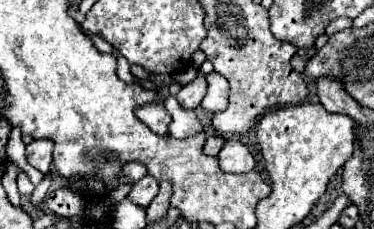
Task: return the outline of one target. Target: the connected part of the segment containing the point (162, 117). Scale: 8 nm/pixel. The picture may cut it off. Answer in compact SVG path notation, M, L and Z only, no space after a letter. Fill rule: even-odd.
M152 102L152 104L146 104L146 106L138 106L136 110L136 116L156 134L164 136L164 138L170 138L170 132L168 132L168 124L170 124L170 114L166 112L164 108L164 102Z

